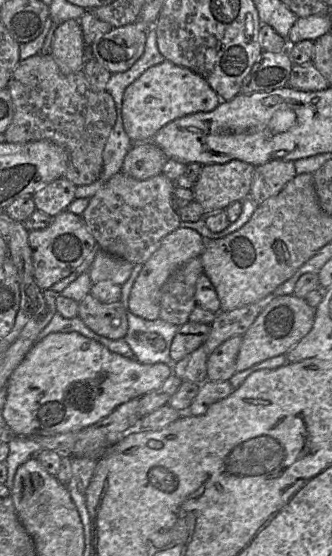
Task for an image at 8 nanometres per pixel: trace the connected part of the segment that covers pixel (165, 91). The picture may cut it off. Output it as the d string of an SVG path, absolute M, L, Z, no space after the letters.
M165 60L148 68L126 88L122 104L124 129L133 142L152 142L155 134L171 121L197 112L212 111L221 101L217 93L201 75L187 67Z

